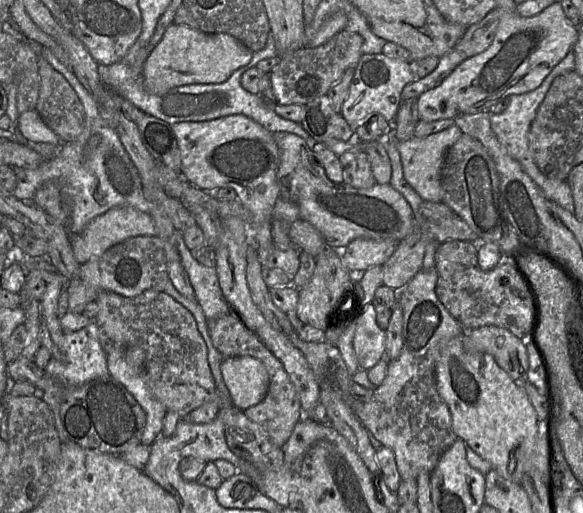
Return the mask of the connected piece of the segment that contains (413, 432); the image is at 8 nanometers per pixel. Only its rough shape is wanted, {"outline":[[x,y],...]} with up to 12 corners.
{"outline":[[436,270],[398,292],[402,351],[362,425],[401,480],[431,473],[458,439],[436,382],[465,330],[438,300]]}

